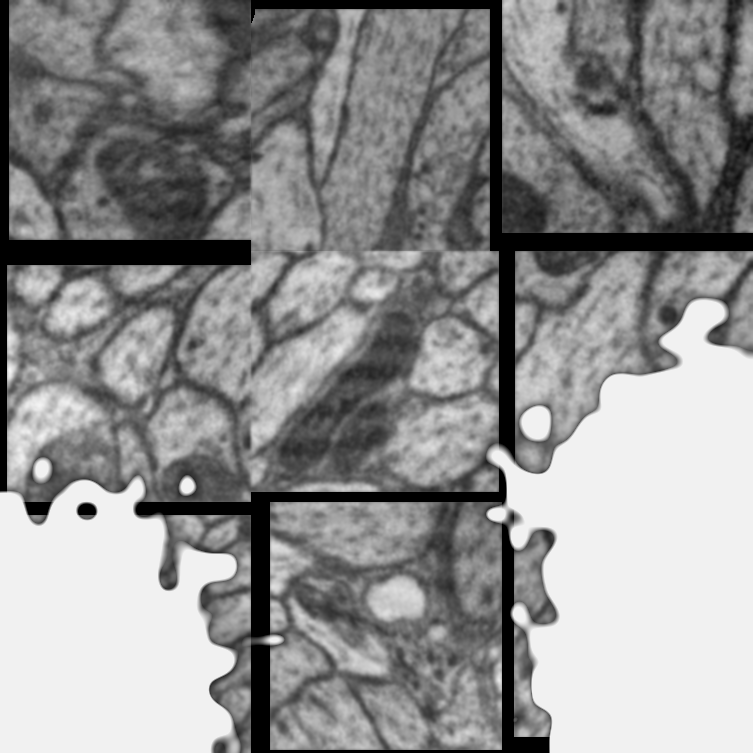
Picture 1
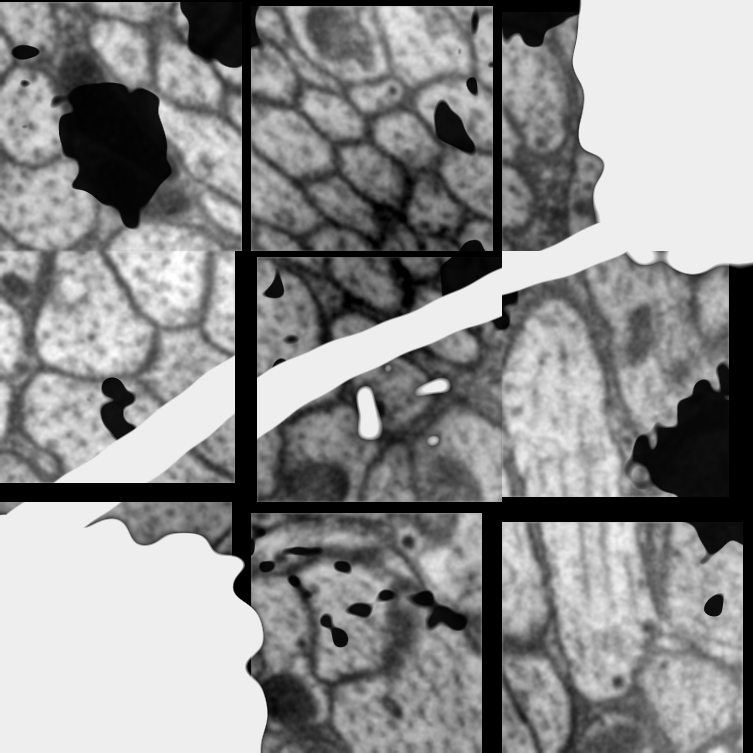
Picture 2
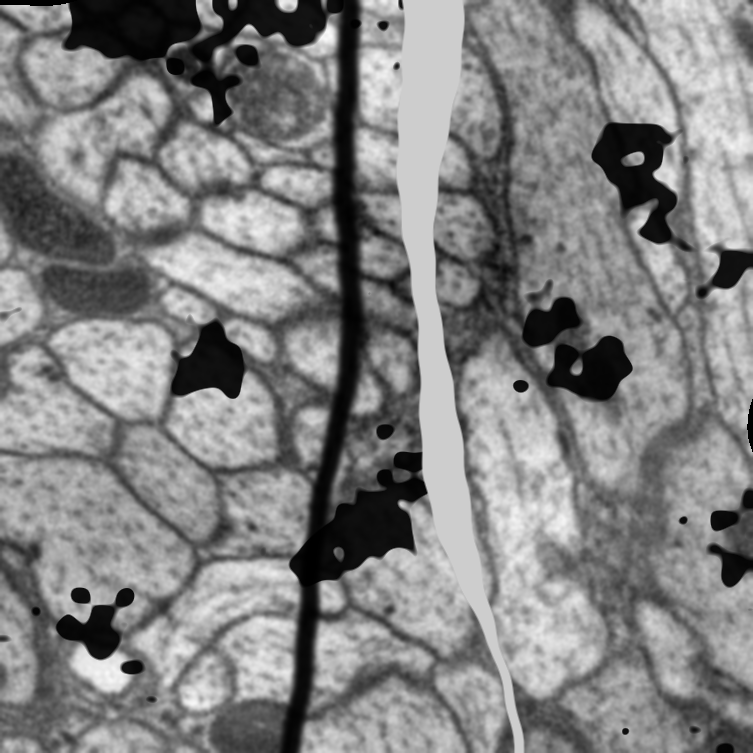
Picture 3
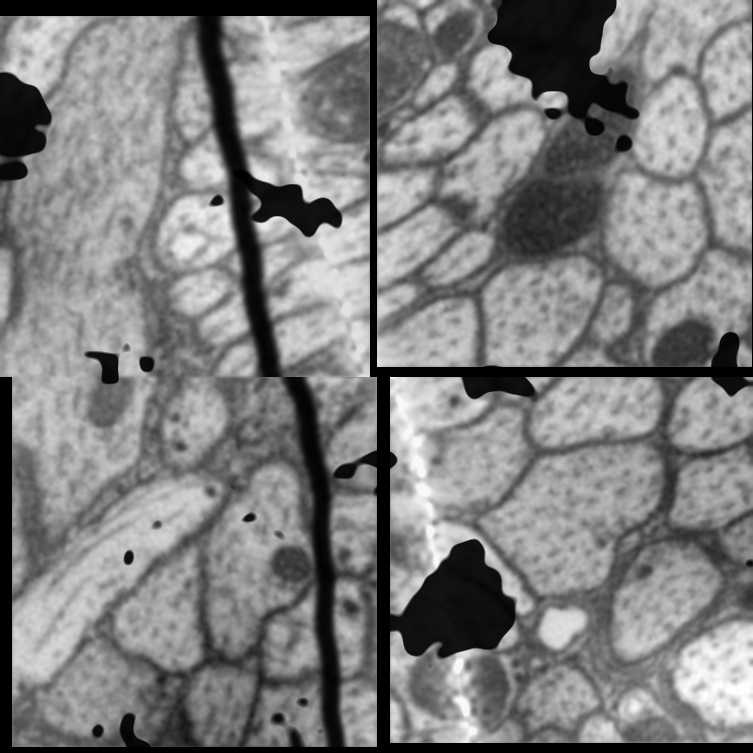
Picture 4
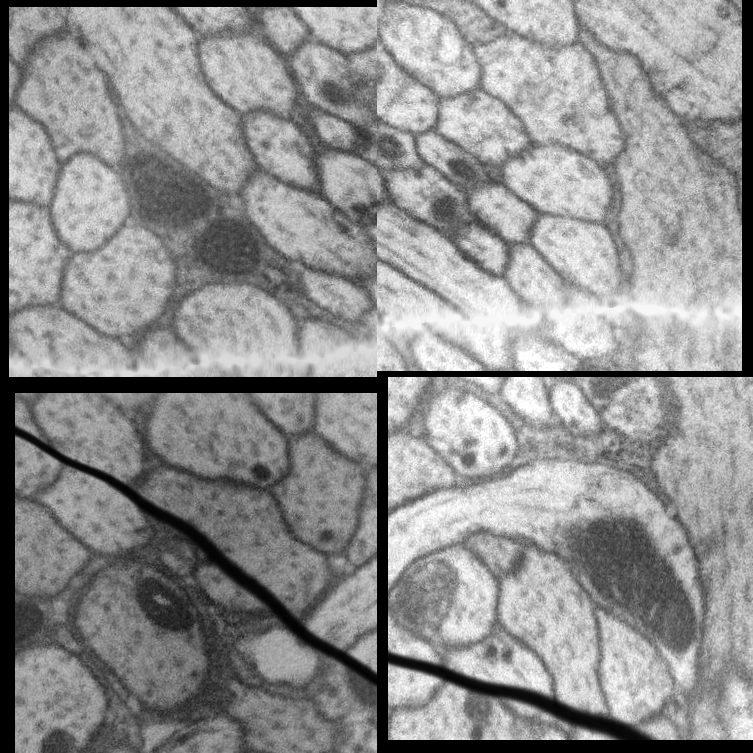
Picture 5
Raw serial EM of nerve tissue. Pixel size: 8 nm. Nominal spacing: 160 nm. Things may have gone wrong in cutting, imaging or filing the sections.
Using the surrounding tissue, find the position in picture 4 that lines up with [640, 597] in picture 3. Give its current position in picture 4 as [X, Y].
[87, 554]

